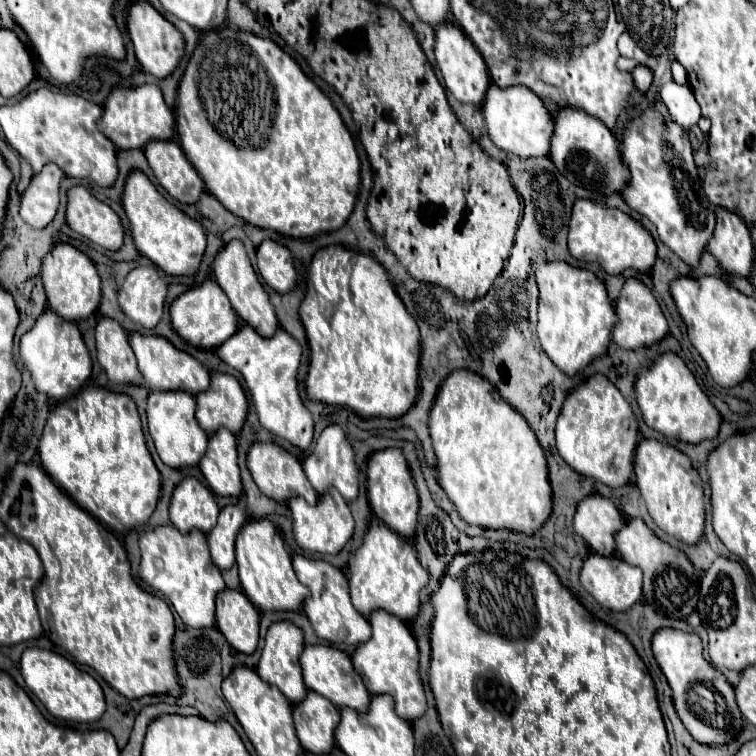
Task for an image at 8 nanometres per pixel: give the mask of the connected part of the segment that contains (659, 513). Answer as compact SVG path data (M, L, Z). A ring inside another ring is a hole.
M642 440L634 454L634 474L654 524L686 544L698 544L704 536L704 488L690 458L658 440Z

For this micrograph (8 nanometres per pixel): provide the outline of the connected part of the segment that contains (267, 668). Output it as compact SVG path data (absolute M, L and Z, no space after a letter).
M274 622L270 628L268 628L268 634L266 634L266 644L264 644L264 650L262 650L262 656L260 656L260 662L256 666L256 672L260 678L264 678L264 682L276 686L292 704L300 702L300 698L304 698L304 694L308 692L306 690L306 684L302 680L302 668L300 668L300 654L304 650L304 636L302 636L302 630L298 626L294 626L292 622Z

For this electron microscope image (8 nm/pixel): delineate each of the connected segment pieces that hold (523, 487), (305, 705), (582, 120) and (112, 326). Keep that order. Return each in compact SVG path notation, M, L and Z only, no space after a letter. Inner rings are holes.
M454 370L444 380L430 412L430 438L436 448L440 486L468 524L530 536L552 514L552 488L542 446L528 422L482 376Z
M308 692L306 700L294 706L296 734L304 750L312 754L328 754L334 746L334 730L340 722L340 710L316 692Z
M562 108L558 112L558 116L554 118L550 158L564 178L568 178L576 186L582 186L586 190L600 194L602 198L608 198L614 192L620 194L626 182L630 180L630 172L622 164L616 136L598 118L592 118L592 116L588 118L584 110Z
M102 318L98 322L96 350L98 362L104 368L110 382L144 386L144 378L136 366L136 358L128 342L128 334L116 320Z

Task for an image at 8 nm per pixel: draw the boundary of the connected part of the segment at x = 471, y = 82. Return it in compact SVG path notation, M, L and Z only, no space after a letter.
M444 24L436 30L436 62L440 66L442 78L446 88L452 92L452 96L462 102L462 104L472 104L472 106L482 106L486 98L486 90L490 86L490 76L488 68L476 50L476 46L466 38L466 34L456 28L454 24Z

